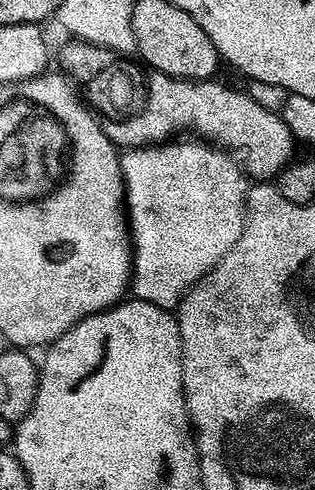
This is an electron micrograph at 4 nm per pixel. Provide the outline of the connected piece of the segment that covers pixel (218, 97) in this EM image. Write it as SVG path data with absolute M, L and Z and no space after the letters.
M152 73L147 79L147 99L138 114L132 114L122 123L123 130L110 131L111 141L119 148L134 148L162 144L174 139L182 130L196 130L198 137L210 140L214 145L237 156L244 171L255 180L271 180L283 167L296 157L297 139L291 134L285 120L278 113L262 107L253 100L246 89L234 90L220 80L192 80L190 78L171 78L167 74Z

